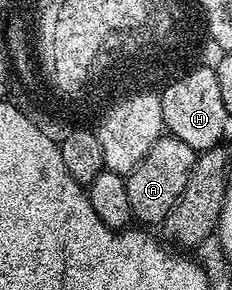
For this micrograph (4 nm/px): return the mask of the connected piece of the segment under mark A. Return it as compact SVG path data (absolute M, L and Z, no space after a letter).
M169 133L155 142L153 149L145 153L141 165L137 165L137 169L133 169L130 175L126 176L129 205L136 220L162 224L173 205L177 205L181 193L185 193L185 185L189 185L189 173L193 173L196 154L193 149L189 149L189 145L185 145L185 141Z

